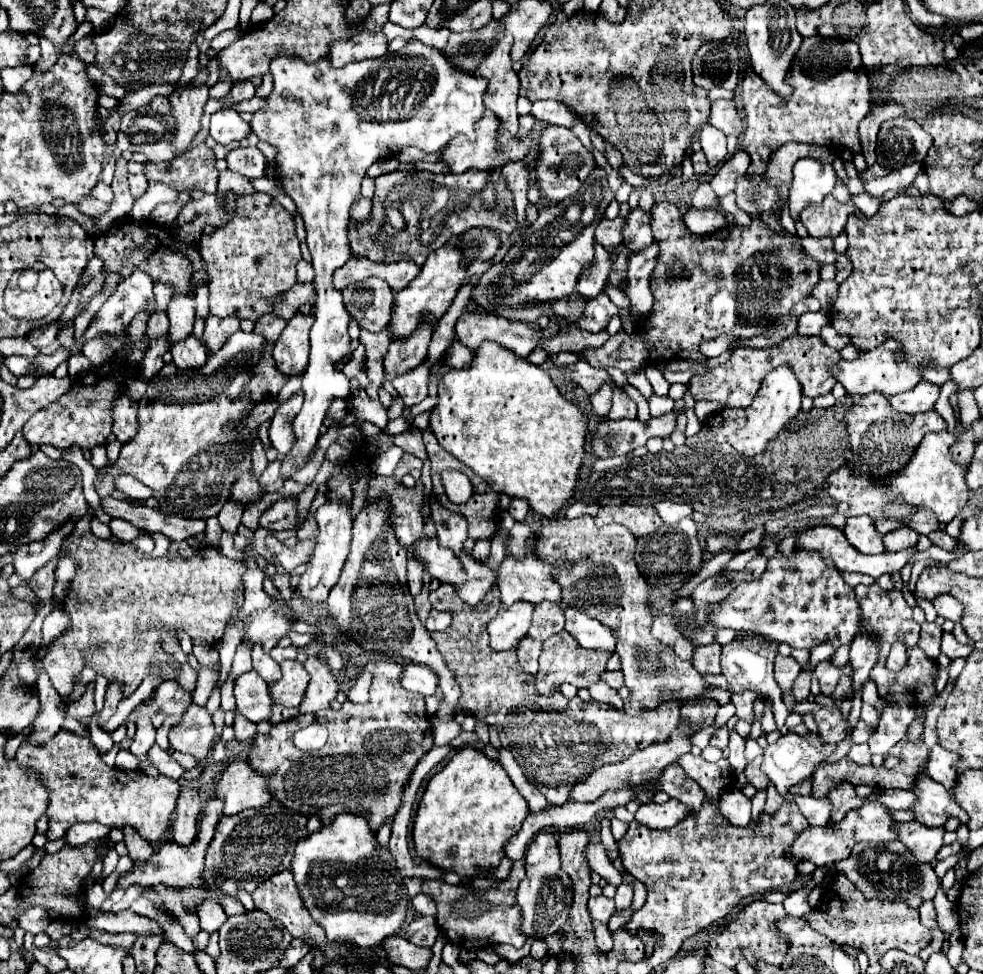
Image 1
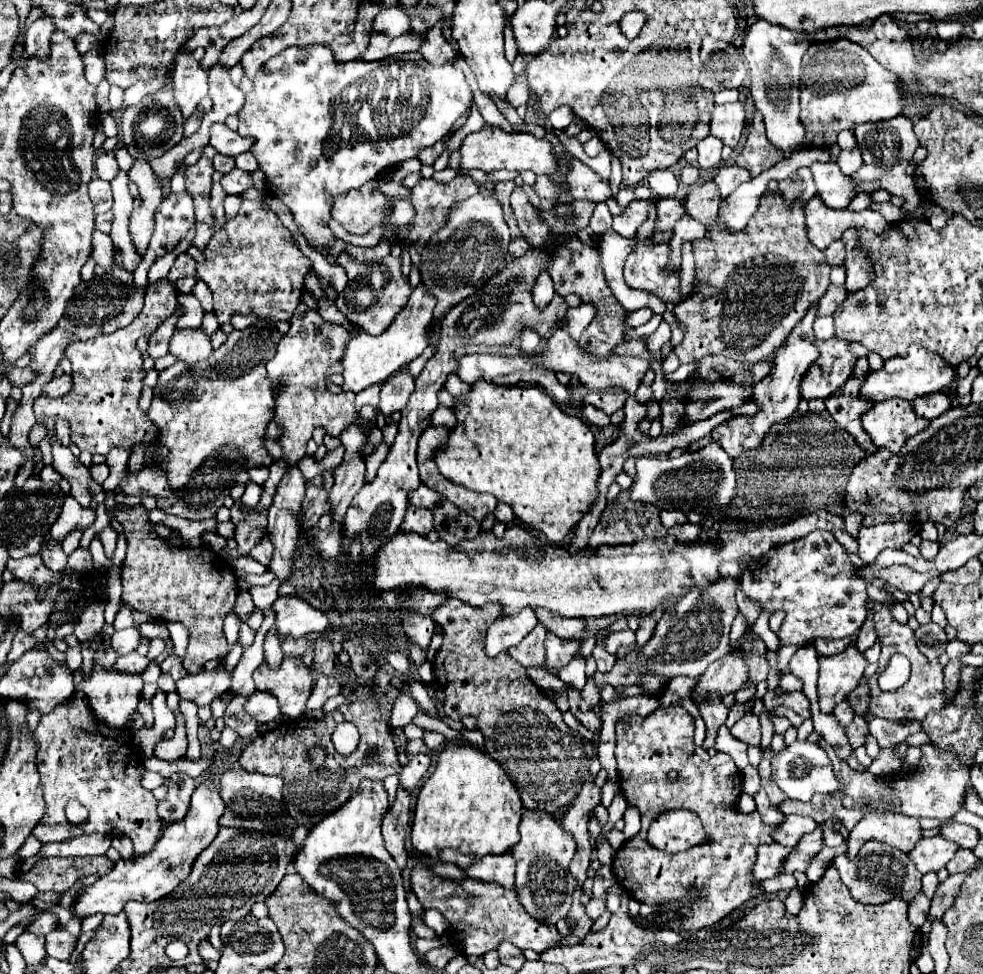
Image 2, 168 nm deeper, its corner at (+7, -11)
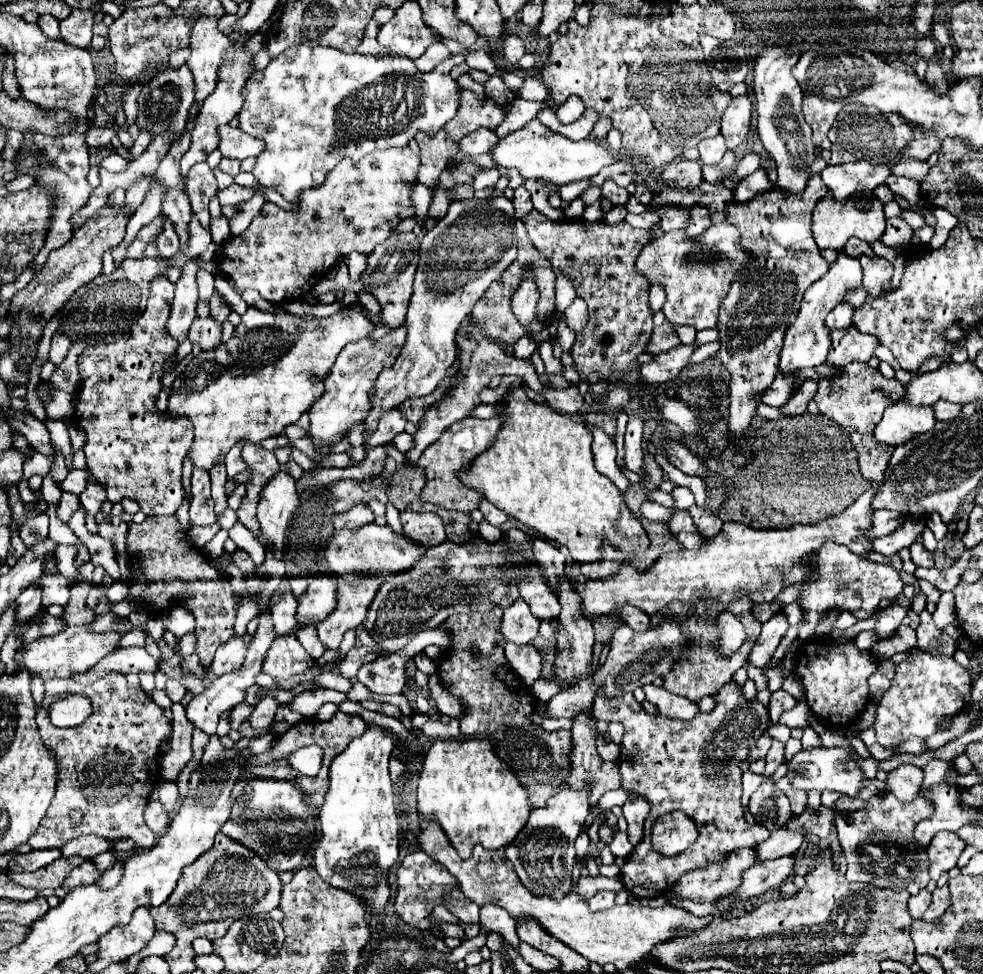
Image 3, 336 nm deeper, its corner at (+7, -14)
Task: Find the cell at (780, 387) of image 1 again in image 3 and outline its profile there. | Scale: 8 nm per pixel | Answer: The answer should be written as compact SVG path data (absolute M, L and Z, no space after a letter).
M839 252L837 260L829 264L829 272L823 278L819 278L815 284L811 284L811 288L805 292L799 314L797 314L795 322L787 328L787 334L785 334L783 350L779 356L779 372L797 372L801 368L813 368L813 366L825 362L827 352L831 348L831 336L829 336L825 318L835 306L839 306L845 300L847 292L857 286L861 286L859 258L851 258L845 252Z

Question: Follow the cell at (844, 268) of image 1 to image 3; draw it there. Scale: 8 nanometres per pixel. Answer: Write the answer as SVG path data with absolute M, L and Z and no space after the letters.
M861 256L859 260L863 266L863 288L869 292L869 296L879 296L893 278L893 266L885 258Z

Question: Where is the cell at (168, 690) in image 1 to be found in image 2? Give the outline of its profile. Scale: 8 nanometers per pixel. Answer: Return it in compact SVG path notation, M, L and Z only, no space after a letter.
M221 665L217 671L211 671L211 673L187 675L179 679L175 685L177 685L177 695L181 699L201 707L201 705L209 705L217 695L227 691L231 685L231 677Z

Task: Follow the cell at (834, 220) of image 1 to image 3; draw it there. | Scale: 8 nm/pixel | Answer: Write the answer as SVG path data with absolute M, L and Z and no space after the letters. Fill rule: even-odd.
M863 192L863 200L857 196L849 198L847 202L835 202L831 194L821 198L815 206L813 212L813 236L815 242L821 250L831 248L831 250L841 250L849 238L861 238L867 242L877 242L885 232L885 214L883 214L883 204L875 198L873 192ZM867 208L867 210L859 210Z

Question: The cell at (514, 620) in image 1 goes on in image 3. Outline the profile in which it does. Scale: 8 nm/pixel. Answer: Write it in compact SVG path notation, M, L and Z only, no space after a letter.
M519 598L503 612L503 630L501 632L511 642L529 644L537 636L539 624L541 624L541 620L531 614L529 604Z

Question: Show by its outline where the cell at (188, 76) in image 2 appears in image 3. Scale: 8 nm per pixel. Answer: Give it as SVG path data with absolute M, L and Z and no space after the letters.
M201 16L191 34L189 46L193 52L187 60L187 66L195 76L197 104L203 104L205 96L209 96L209 92L213 92L217 86L217 68L225 54L225 48L221 48L225 36L221 34L217 22L217 18Z

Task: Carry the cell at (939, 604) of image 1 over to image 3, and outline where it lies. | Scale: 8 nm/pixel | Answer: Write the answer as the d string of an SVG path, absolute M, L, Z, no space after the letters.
M825 544L825 548L817 552L815 560L819 564L809 570L809 576L815 576L817 580L813 580L811 584L805 584L803 592L799 594L799 600L805 610L803 626L799 630L801 640L807 640L813 636L817 622L825 618L829 608L839 606L839 610L851 610L853 614L857 614L857 618L863 620L877 612L881 600L895 600L905 586L893 566L871 562L839 544Z

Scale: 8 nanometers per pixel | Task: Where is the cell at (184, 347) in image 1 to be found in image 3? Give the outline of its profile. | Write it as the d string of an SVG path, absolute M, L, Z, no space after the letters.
M197 318L189 330L189 340L203 350L217 348L221 344L221 322L209 318Z

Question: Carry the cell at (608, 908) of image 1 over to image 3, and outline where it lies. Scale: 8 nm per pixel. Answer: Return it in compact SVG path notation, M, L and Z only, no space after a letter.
M599 890L591 900L589 900L589 908L593 908L593 912L597 910L607 910L611 908L615 902L615 892L609 892L609 890Z

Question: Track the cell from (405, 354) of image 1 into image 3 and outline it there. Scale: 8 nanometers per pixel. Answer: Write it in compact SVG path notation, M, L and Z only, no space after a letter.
M399 408L385 412L381 416L381 420L379 420L379 428L365 442L365 452L369 452L375 446L381 446L385 442L391 442L399 432L405 430L405 422L407 420L405 420L405 416L403 416L403 412Z

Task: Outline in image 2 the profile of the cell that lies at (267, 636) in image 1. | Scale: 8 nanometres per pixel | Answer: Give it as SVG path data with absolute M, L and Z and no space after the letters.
M279 597L273 605L271 605L273 617L277 625L277 633L279 639L299 639L311 631L325 631L325 627L329 625L327 617L313 609L311 605L307 605L303 599L299 597Z

